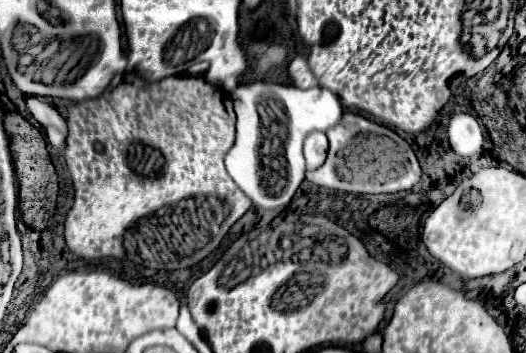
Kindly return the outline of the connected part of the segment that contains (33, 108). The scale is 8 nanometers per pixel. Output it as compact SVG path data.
M27 96L25 102L27 102L27 112L29 112L43 128L55 126L59 132L67 134L65 118L59 114L59 110L57 110L55 106L51 106L51 104L47 104L47 102L35 98L35 96Z

